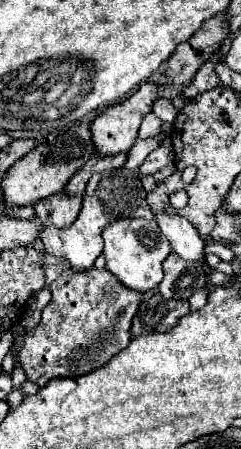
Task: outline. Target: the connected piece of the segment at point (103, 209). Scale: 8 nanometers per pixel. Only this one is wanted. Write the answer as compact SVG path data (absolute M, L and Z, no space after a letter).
M124 165L112 171L98 173L88 181L86 193L84 193L84 203L78 219L66 227L66 229L56 229L56 227L46 227L40 233L40 241L44 243L44 249L48 255L54 257L64 257L70 261L74 271L86 271L94 265L94 259L102 255L102 229L114 223L116 219L154 219L154 213L148 209L146 203L146 189L142 187L142 175L138 169L126 169Z

